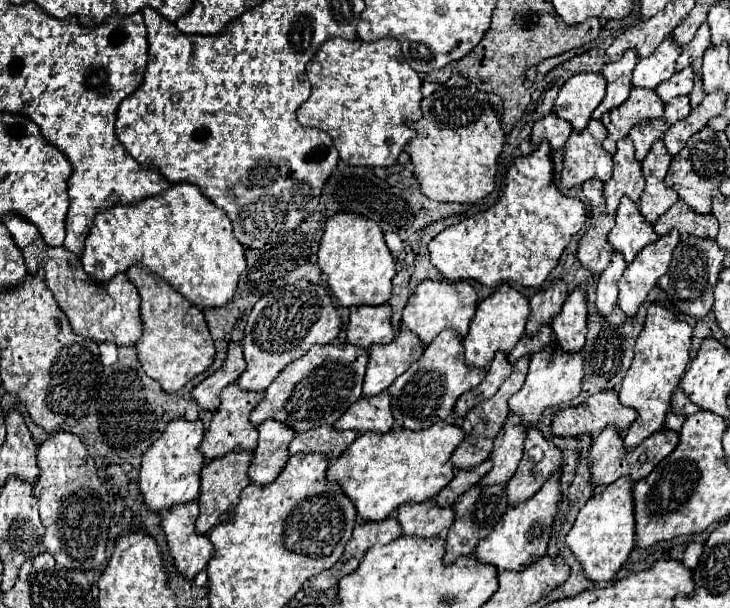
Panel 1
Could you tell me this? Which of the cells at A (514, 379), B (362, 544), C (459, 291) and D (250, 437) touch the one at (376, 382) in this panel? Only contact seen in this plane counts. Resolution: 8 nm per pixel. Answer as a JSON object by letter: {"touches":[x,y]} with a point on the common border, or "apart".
{"A":"apart","B":"apart","C":{"touches":[415,335]},"D":"apart"}

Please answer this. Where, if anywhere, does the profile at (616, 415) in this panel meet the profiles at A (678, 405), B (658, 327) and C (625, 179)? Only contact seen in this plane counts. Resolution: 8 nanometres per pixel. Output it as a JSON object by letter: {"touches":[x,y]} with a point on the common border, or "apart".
{"A":"apart","B":{"touches":[628,406]},"C":"apart"}

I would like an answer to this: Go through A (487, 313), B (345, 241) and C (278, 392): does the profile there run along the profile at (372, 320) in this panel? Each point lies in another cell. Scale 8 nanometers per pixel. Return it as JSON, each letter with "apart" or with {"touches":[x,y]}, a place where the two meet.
{"A":"apart","B":{"touches":[374,304]},"C":{"touches":[357,346]}}

